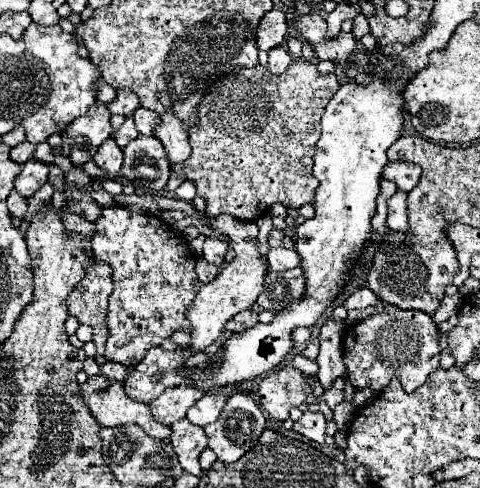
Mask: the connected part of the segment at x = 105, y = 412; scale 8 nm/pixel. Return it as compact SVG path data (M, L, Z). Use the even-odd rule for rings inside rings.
M102 375L88 377L88 381L80 385L80 393L82 393L82 397L84 397L84 403L88 405L88 411L92 413L92 417L94 417L102 427L118 427L118 425L126 425L126 423L136 423L136 425L140 425L150 437L170 439L172 429L166 427L166 425L156 423L154 417L152 417L152 413L150 413L150 409L148 409L148 405L130 399L130 397L124 393L120 381L104 379Z

